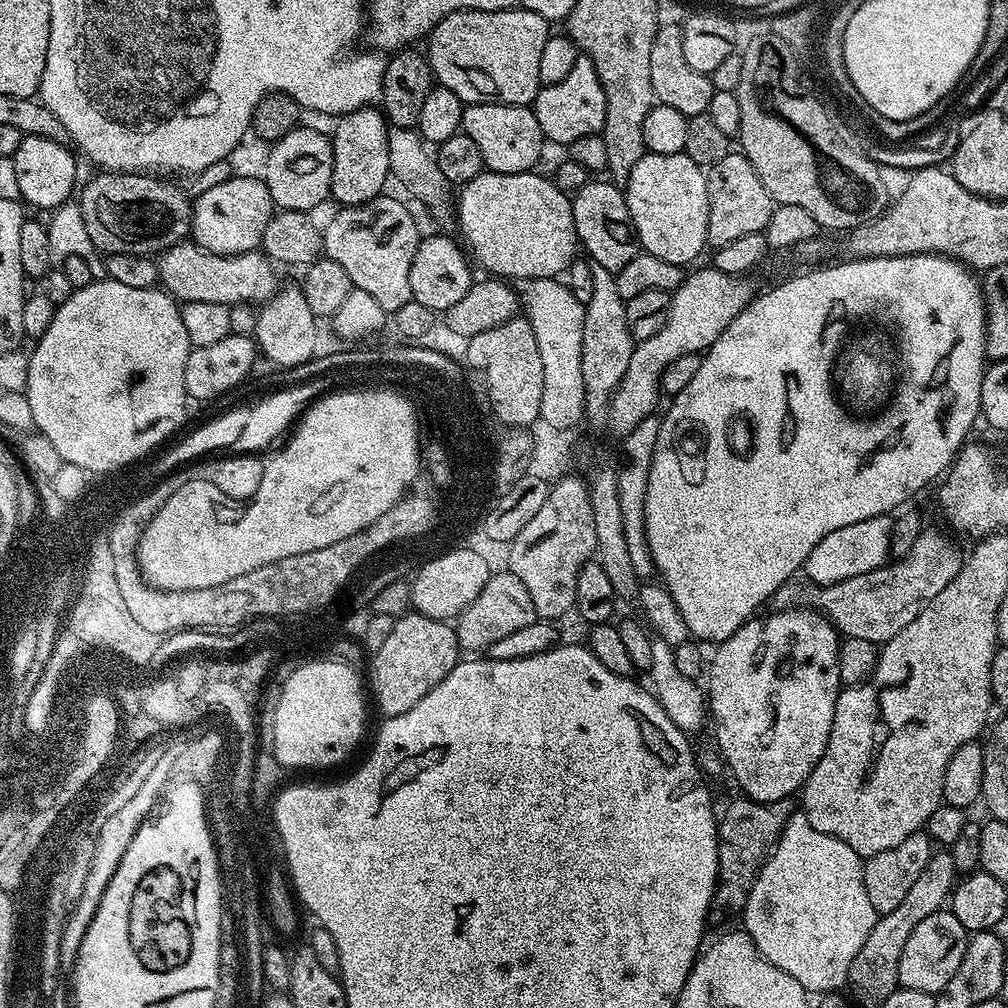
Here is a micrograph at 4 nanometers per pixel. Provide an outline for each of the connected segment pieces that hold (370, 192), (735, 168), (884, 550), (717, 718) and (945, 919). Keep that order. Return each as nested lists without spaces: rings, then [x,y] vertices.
[[[369,106],[359,108],[353,112],[346,112],[335,121],[336,129],[330,132],[332,142],[332,191],[331,199],[337,200],[337,205],[365,204],[367,200],[381,195],[385,191],[384,183],[390,180],[388,167],[390,154],[388,153],[388,129],[390,127],[383,111],[379,107]]]
[[[730,150],[722,162],[714,162],[706,172],[708,178],[708,244],[713,249],[743,238],[746,234],[763,232],[770,222],[774,207],[772,195],[762,186],[762,178],[754,174],[754,166],[743,152]]]
[[[875,516],[862,522],[854,522],[851,526],[842,526],[842,530],[834,530],[834,534],[826,534],[814,550],[806,558],[802,572],[811,583],[817,586],[842,582],[846,578],[854,578],[854,574],[866,574],[875,568],[885,567],[889,559],[890,530],[892,516]]]
[[[807,606],[771,614],[765,620],[748,620],[733,636],[719,641],[720,649],[713,656],[711,653],[706,668],[707,711],[711,723],[716,723],[715,747],[727,771],[732,771],[737,786],[744,791],[741,793],[763,804],[787,800],[803,789],[830,742],[836,700],[842,691],[838,670],[841,637],[834,625]]]
[[[941,910],[930,914],[930,918],[922,918],[918,926],[914,926],[906,946],[902,950],[902,958],[898,958],[898,985],[919,992],[939,994],[945,986],[958,974],[958,966],[962,966],[962,958],[966,954],[970,933],[954,918],[951,910]]]

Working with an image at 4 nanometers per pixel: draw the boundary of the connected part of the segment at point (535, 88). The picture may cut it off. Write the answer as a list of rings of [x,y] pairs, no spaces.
[[[525,8],[506,12],[452,12],[433,26],[426,37],[426,55],[435,83],[446,90],[454,90],[465,105],[531,105],[542,87],[540,63],[544,60],[544,47],[548,44],[548,28],[549,21]]]

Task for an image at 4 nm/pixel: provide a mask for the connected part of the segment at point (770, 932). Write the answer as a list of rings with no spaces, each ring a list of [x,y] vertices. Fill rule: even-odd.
[[[796,810],[786,822],[780,841],[772,849],[767,862],[760,867],[752,884],[742,913],[742,928],[754,946],[758,946],[760,954],[774,962],[778,970],[786,970],[794,982],[803,986],[805,993],[825,994],[835,993],[847,985],[850,962],[854,962],[858,950],[862,950],[862,942],[870,938],[870,930],[874,930],[876,925],[876,915],[866,894],[862,857],[850,850],[846,842],[830,834],[822,834],[822,830],[814,830],[806,814]]]

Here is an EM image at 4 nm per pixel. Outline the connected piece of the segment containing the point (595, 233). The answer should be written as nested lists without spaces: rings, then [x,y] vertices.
[[[592,178],[571,197],[576,239],[588,253],[587,259],[604,266],[606,270],[617,273],[642,251],[640,240],[636,237],[636,228],[632,225],[630,210],[626,206],[623,191],[615,183],[604,178]]]

